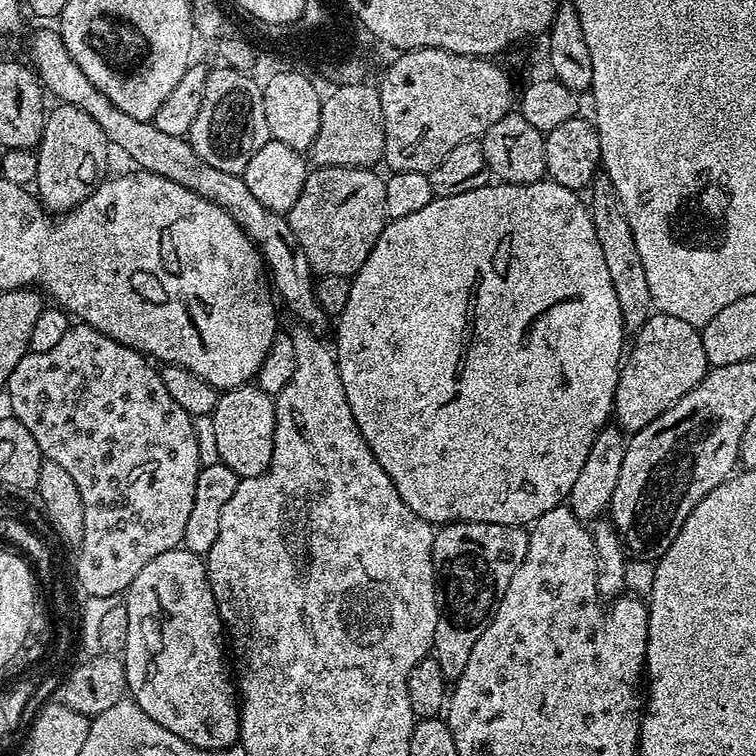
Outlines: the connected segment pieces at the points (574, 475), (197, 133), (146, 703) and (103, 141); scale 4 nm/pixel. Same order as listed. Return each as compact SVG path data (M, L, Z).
M545 178L533 184L489 182L478 190L466 190L466 194L435 197L423 210L389 220L374 250L370 250L370 258L351 277L346 310L335 321L334 343L346 402L350 402L362 438L366 438L374 458L394 482L402 502L433 526L457 522L535 524L546 510L554 510L567 501L586 463L586 454L594 446L594 438L598 438L613 415L616 387L626 356L626 333L589 205L576 196L579 195L573 189Z
M227 66L219 67L209 71L202 110L198 112L198 118L194 118L190 141L197 154L215 169L242 174L246 170L246 162L250 162L250 158L254 158L270 138L264 93L261 85L251 80L251 75Z
M183 546L158 554L158 558L150 558L128 587L123 603L130 618L130 634L126 634L122 659L131 699L143 712L150 714L158 726L166 726L170 734L178 734L178 738L195 748L223 750L233 747L240 738L241 705L233 681L231 684L224 673L226 629L210 590L205 561Z
M57 103L55 107L53 112L51 109L47 113L44 121L44 133L36 152L38 174L34 192L49 213L68 214L79 207L98 185L104 183L109 175L108 152L110 153L110 145L108 135L104 133L102 126L98 126L98 122L94 122L94 118L90 118L90 114L86 114L81 108L75 108L72 104Z

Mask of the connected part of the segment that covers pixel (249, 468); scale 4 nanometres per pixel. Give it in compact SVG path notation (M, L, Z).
M255 383L243 384L241 388L221 391L211 414L214 422L214 439L218 441L220 463L225 464L241 478L257 476L268 471L274 450L276 429L276 401L257 388Z

